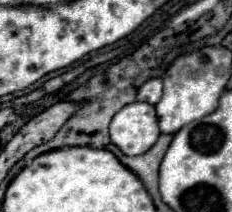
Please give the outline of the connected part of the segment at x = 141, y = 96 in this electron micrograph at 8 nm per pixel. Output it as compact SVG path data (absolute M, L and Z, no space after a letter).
M151 78L151 80L147 80L139 88L137 100L139 102L147 102L147 104L157 104L159 98L161 98L161 94L163 94L163 82L161 82L161 78Z

